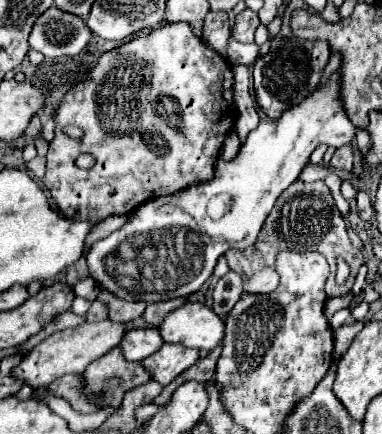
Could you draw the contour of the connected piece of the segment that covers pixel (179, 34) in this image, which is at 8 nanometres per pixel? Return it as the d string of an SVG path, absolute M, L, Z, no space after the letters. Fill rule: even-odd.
M178 22L178 24L164 24L160 26L158 30L150 32L148 36L138 36L134 40L130 40L128 44L122 44L120 48L114 48L110 52L104 52L94 68L94 72L90 72L90 78L80 82L76 88L72 88L66 98L62 100L62 104L58 106L56 110L56 132L54 132L54 140L50 142L50 150L48 150L48 164L46 164L46 174L42 178L44 186L50 190L52 198L56 200L56 206L60 208L60 212L68 218L74 218L74 220L92 220L94 224L104 220L106 216L110 214L124 214L124 212L130 212L138 206L142 206L146 200L150 198L156 198L156 196L164 196L164 194L174 194L190 184L196 184L196 182L202 182L202 180L208 180L212 178L212 168L214 168L214 162L220 154L220 148L222 148L222 142L224 142L224 136L226 132L232 128L232 82L234 82L234 76L232 76L232 70L230 70L230 64L220 56L216 54L214 50L210 50L200 38L196 38L190 30L188 24L184 22ZM70 96L76 100L74 104L70 104ZM66 126L76 126L84 132L82 138L78 138L78 150L84 154L92 154L96 158L96 164L90 168L90 170L82 170L74 164L74 160L70 160L70 136L66 136L64 128Z

